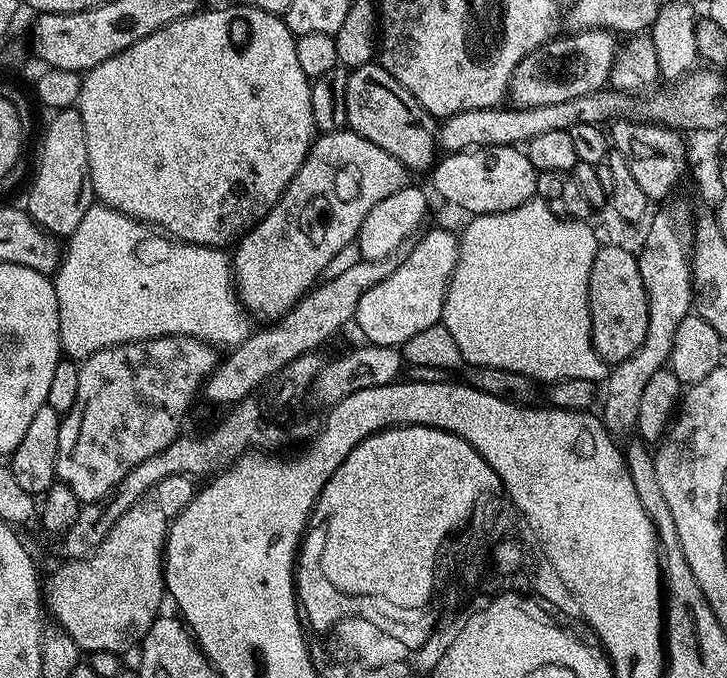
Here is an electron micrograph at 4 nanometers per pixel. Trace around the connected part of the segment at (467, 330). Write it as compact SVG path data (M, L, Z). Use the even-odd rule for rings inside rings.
M538 198L526 201L522 206L514 210L506 210L498 214L486 214L485 216L472 216L469 224L465 226L464 233L459 233L460 249L458 250L458 262L454 266L454 274L448 283L448 293L444 299L443 326L450 330L451 337L461 350L461 358L465 365L471 367L497 367L500 370L517 371L518 374L529 376L535 382L551 382L553 380L565 380L566 378L586 378L597 382L607 381L610 371L609 361L602 359L596 352L592 341L592 323L590 322L590 310L588 309L588 279L590 278L590 266L594 266L594 254L598 243L596 241L596 228L591 223L582 220L564 220L556 216Z

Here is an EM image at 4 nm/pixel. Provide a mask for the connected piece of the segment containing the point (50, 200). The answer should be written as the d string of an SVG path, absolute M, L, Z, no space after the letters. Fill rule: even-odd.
M75 107L55 113L44 132L44 145L40 148L40 165L28 192L26 211L33 222L57 238L67 238L82 222L86 210L94 203L92 181L88 178L86 130Z

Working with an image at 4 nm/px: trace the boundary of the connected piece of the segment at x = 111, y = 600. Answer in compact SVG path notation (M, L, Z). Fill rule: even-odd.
M171 476L162 478L162 482L154 482L118 522L106 534L102 546L93 556L87 556L81 560L69 559L49 580L42 592L42 599L50 613L51 619L74 638L81 653L114 652L125 654L137 647L144 635L150 630L156 617L161 615L160 603L166 600L164 587L164 558L168 542L168 528L176 521L176 515L191 502L194 495L193 477Z

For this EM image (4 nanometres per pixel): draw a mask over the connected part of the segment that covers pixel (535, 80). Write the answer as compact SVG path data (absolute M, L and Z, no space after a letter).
M604 28L567 35L536 48L516 67L507 95L515 107L554 106L554 102L570 102L570 98L601 91L608 84L610 66L618 47L617 37Z

